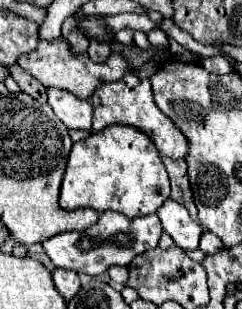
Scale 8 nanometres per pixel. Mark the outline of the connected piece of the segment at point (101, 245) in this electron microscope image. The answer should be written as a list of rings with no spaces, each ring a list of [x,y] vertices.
[[[104,212],[100,214],[98,222],[92,228],[86,228],[84,232],[64,232],[44,240],[44,250],[58,268],[96,276],[106,272],[112,264],[128,266],[134,256],[150,248],[156,248],[160,234],[162,234],[162,228],[156,214],[126,218],[126,216],[120,216],[118,212]]]

